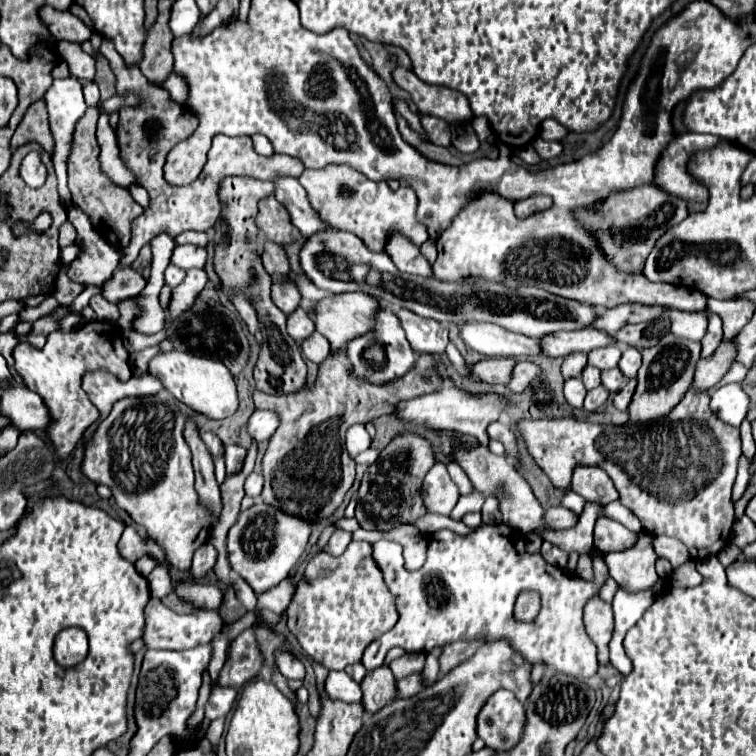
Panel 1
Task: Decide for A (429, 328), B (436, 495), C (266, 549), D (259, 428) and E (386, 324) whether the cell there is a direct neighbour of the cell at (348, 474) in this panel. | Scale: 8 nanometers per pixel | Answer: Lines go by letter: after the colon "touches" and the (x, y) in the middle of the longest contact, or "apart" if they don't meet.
A: touches (427, 354)
B: apart
C: touches (284, 512)
D: touches (275, 414)
E: touches (376, 384)

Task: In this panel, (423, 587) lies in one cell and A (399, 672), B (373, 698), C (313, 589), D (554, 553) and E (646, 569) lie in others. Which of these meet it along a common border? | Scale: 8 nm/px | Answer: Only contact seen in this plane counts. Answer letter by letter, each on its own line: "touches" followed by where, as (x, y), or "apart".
A: touches (416, 651)
B: touches (376, 667)
C: touches (389, 592)
D: touches (551, 563)
E: touches (606, 565)

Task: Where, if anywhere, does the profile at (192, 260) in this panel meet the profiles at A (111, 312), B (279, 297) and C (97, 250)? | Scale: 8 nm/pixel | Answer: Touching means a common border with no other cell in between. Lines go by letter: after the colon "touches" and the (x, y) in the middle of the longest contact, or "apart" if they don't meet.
A: apart
B: apart
C: apart

